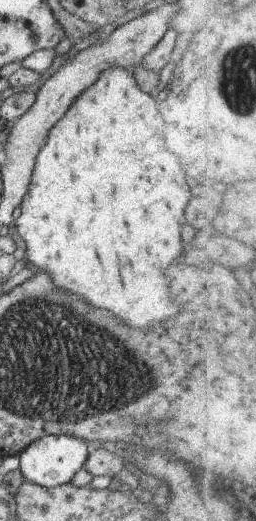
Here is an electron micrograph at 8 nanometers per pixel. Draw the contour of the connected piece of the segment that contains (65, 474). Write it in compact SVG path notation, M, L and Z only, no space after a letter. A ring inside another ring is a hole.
M46 434L32 441L18 454L19 470L24 479L44 488L54 488L68 483L83 467L87 457L85 441L65 434Z

